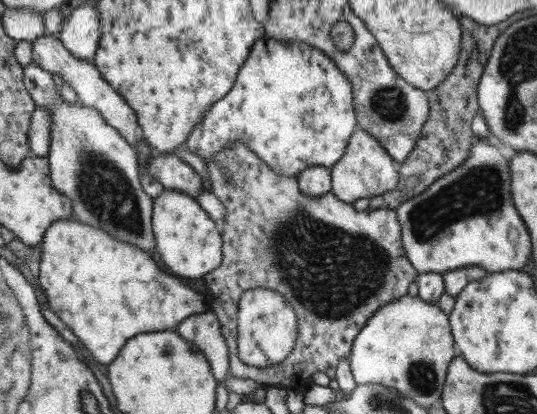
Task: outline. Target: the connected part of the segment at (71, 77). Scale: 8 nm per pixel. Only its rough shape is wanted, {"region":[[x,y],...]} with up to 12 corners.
{"region":[[60,39],[31,42],[34,62],[72,85],[135,146],[135,110],[92,60]]}

